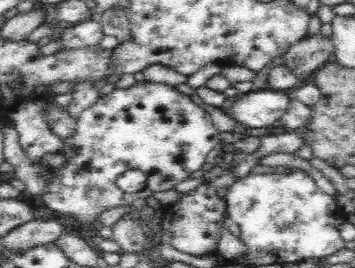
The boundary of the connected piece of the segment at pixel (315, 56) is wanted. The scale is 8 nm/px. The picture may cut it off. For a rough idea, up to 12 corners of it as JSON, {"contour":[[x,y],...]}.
{"contour":[[320,34],[284,54],[284,65],[302,83],[332,60],[334,46]]}

